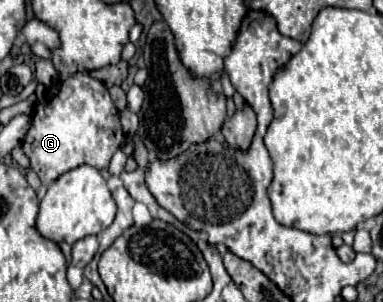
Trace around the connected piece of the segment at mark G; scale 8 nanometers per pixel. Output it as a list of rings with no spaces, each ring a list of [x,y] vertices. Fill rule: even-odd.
[[[76,72],[50,86],[44,100],[36,104],[30,130],[22,142],[22,150],[30,160],[30,168],[44,186],[50,186],[64,172],[88,164],[108,168],[112,154],[122,148],[124,132],[108,88],[88,72]]]

